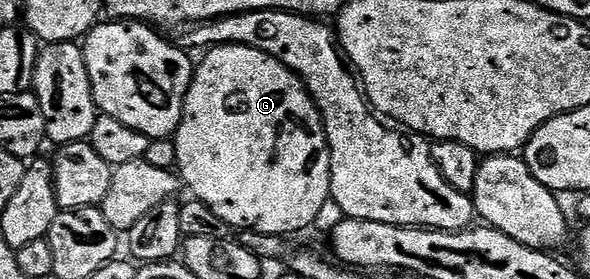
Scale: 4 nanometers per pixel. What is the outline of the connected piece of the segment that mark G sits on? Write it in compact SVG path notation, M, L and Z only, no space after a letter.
M213 46L203 55L204 58L195 67L192 83L188 89L188 95L184 101L184 114L180 117L180 126L176 129L174 141L178 148L178 160L176 170L182 179L183 185L192 189L191 197L197 202L206 204L230 228L237 226L237 231L254 230L257 234L279 234L289 236L299 230L311 227L315 223L318 211L322 204L330 200L332 193L332 177L330 176L330 152L326 132L322 124L322 116L314 104L314 100L304 87L304 81L295 74L286 64L274 60L266 52L258 52L258 48L246 48L245 46Z

